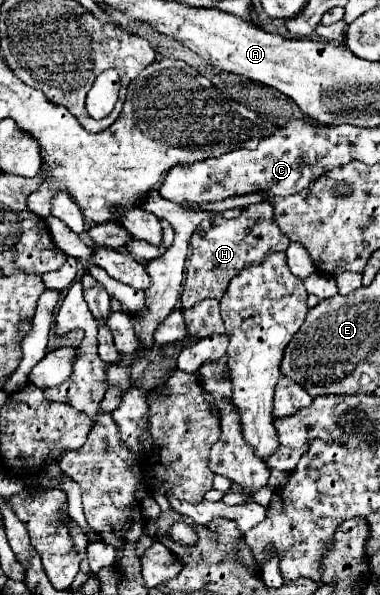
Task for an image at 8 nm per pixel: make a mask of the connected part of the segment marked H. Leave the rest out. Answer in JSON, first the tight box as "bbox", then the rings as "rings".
{"bbox":[182,200,290,308],"rings":[[[264,200],[258,204],[246,206],[238,218],[224,218],[222,214],[214,214],[206,218],[196,232],[192,234],[192,256],[188,258],[186,278],[182,286],[182,308],[192,308],[200,300],[216,298],[220,300],[226,292],[230,280],[248,264],[260,262],[268,252],[286,252],[290,240],[284,232],[280,232],[274,220],[274,206]]]}

